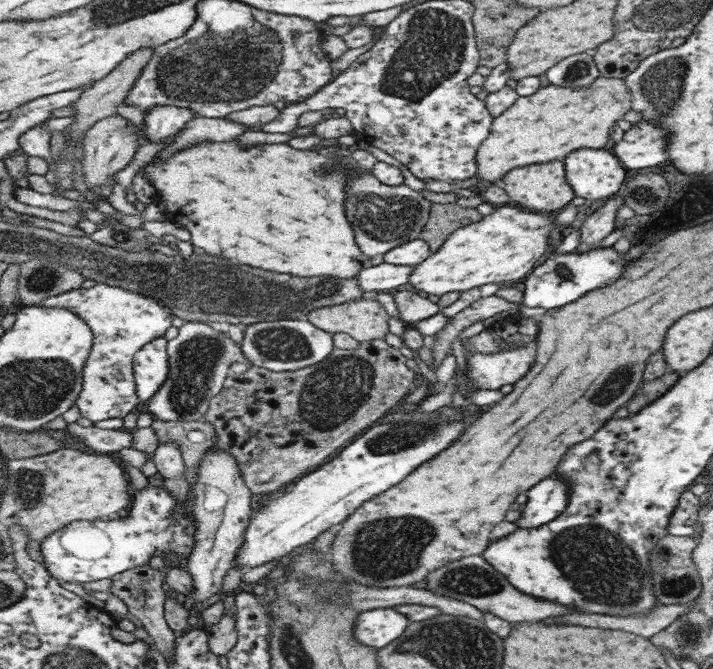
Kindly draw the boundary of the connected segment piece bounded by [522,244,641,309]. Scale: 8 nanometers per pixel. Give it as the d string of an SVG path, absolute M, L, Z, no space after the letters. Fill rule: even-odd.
M629 246L629 252L625 254L625 260L619 260L619 253L611 247L596 247L583 253L569 252L569 254L555 254L541 264L539 268L534 268L533 272L526 277L523 291L522 304L529 308L559 308L579 300L587 290L599 288L611 280L615 280L623 268L625 262L631 262L639 256L641 248ZM561 268L569 270L571 277L565 277L561 273Z

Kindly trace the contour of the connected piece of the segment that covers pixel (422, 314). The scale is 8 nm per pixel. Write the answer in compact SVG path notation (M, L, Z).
M408 287L398 290L393 298L401 320L407 323L418 323L442 312L442 308L437 303L431 302L421 292Z

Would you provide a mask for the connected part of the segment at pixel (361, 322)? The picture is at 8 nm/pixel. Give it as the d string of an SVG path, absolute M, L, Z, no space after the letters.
M376 299L355 300L313 310L307 320L333 334L350 334L360 343L383 340L389 334L389 314Z

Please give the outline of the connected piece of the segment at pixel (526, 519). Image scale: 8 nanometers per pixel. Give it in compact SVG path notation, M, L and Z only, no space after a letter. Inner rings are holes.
M549 476L528 490L528 500L521 510L521 519L516 520L518 530L539 528L560 518L569 504L571 486L559 476Z

